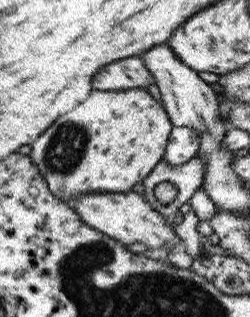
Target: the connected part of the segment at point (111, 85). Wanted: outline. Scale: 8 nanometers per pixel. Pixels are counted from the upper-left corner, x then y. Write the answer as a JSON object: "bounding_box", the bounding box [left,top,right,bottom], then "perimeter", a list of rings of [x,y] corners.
{"bounding_box":[92,57,155,91],"perimeter":[[[138,57],[124,58],[102,66],[94,78],[92,88],[102,91],[124,91],[129,89],[143,89],[155,84],[150,72],[144,67]]]}

